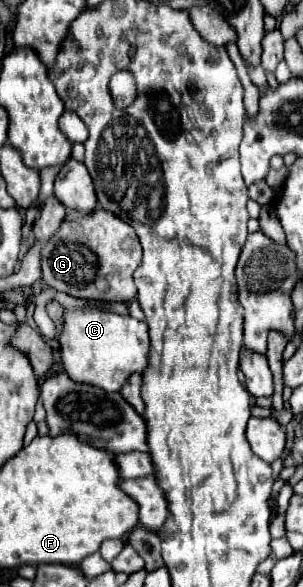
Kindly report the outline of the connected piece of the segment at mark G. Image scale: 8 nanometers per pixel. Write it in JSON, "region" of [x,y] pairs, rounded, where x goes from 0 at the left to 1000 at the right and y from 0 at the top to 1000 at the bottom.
{"region":[[[330,351],[323,358],[310,358],[310,365],[251,365],[251,358],[224,358],[191,399],[178,399],[178,405],[165,405],[165,412],[139,422],[139,477],[178,494],[244,508],[317,514],[429,514],[449,504],[436,467],[462,453],[462,446],[469,419],[442,388],[429,388],[416,378],[337,358]]]}

